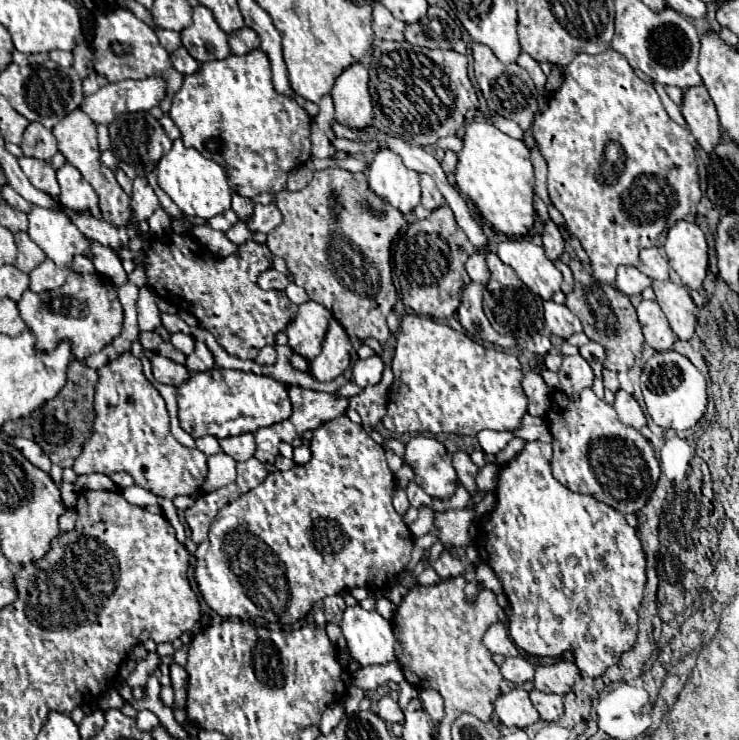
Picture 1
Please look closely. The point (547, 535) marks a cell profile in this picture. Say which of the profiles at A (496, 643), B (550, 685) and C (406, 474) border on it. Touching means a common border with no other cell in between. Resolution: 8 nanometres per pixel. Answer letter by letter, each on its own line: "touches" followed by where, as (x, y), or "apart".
A: touches (511, 637)
B: touches (577, 667)
C: apart

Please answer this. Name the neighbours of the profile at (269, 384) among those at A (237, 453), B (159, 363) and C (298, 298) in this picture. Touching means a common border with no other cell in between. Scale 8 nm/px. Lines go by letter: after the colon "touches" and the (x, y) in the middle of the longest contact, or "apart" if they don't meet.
A: touches (236, 435)
B: touches (184, 381)
C: apart

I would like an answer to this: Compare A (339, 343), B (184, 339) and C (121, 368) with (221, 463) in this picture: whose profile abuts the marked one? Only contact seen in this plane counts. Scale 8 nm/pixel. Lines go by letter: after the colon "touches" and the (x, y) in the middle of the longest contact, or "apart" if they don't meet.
A: apart
B: apart
C: touches (206, 473)

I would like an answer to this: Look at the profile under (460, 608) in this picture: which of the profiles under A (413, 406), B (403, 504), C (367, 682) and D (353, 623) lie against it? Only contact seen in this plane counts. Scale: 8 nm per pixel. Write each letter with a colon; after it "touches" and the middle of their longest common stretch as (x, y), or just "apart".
A: apart
B: apart
C: touches (400, 668)
D: touches (394, 639)

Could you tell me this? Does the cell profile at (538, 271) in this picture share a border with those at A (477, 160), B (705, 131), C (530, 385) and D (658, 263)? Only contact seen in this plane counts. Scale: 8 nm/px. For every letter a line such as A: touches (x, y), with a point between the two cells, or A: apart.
A: touches (514, 236)
B: apart
C: apart
D: apart

